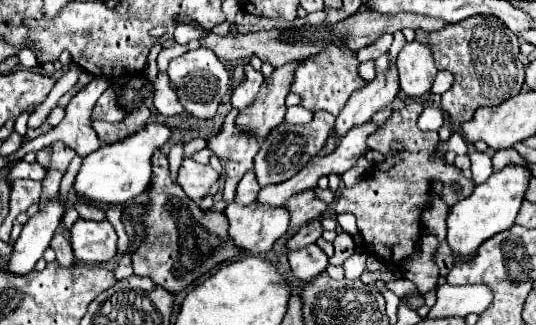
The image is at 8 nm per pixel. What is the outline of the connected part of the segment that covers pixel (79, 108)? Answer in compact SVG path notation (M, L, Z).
M98 76L94 78L94 82L90 82L82 92L78 92L72 102L66 108L66 116L64 120L52 128L46 134L40 134L38 138L26 142L20 150L26 152L38 152L46 146L52 146L52 142L60 140L66 146L70 146L78 156L88 156L90 152L100 148L100 140L92 128L92 108L96 104L96 100L102 96L102 92L110 86L110 80L106 76Z

